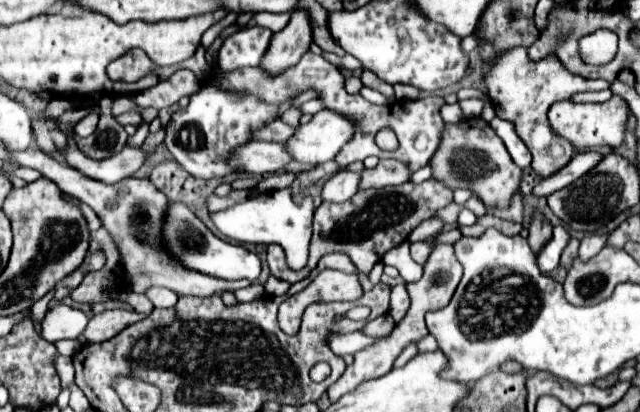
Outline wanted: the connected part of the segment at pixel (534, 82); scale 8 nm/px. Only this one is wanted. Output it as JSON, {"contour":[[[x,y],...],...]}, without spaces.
{"contour":[[[509,48],[493,58],[493,64],[489,64],[489,70],[483,74],[483,82],[487,88],[487,94],[495,106],[495,112],[499,118],[509,120],[515,124],[517,134],[531,154],[533,154],[533,172],[539,178],[551,176],[553,172],[559,172],[561,166],[565,166],[573,158],[573,148],[565,144],[559,136],[553,136],[553,130],[549,128],[547,110],[557,100],[571,100],[575,92],[579,90],[605,90],[609,88],[609,82],[605,80],[587,80],[583,76],[571,74],[555,56],[547,56],[539,62],[531,60],[527,54],[527,48]]]}

